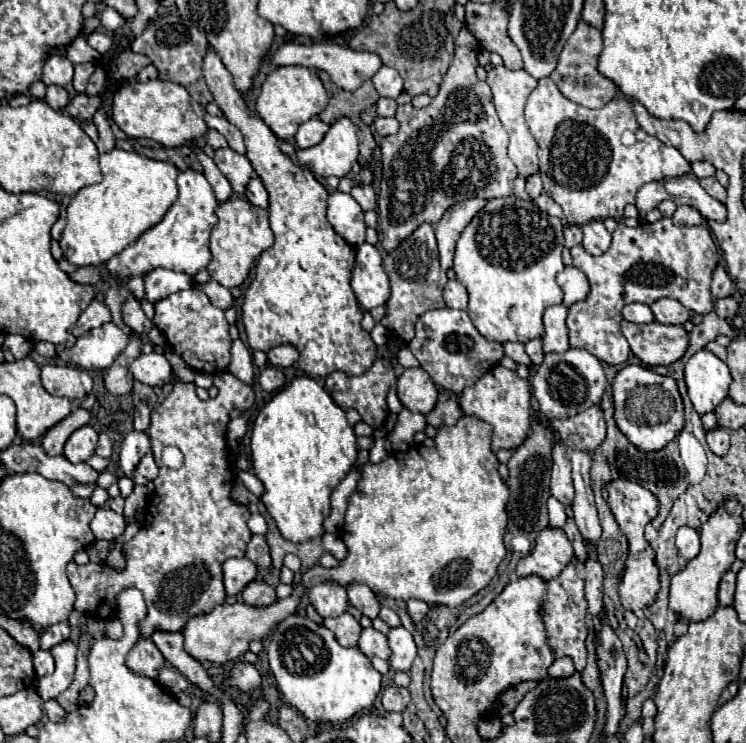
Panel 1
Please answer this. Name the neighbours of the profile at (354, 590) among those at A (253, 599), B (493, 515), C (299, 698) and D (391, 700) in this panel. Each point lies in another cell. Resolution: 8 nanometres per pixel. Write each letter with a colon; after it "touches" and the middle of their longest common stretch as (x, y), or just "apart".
A: apart
B: touches (365, 584)
C: apart
D: apart

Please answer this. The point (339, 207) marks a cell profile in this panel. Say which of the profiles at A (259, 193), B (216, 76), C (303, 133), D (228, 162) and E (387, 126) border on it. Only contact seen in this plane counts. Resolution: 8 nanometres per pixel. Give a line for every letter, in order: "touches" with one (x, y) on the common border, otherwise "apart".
A: apart
B: touches (332, 226)
C: apart
D: apart
E: apart

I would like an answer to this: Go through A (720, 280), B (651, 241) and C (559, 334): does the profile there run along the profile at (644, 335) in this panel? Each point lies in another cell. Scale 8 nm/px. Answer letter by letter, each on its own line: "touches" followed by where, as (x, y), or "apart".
A: apart
B: touches (625, 337)
C: apart

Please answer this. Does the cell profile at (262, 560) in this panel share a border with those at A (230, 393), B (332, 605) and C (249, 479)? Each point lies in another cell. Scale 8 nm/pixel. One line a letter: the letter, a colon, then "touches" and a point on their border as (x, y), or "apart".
A: touches (246, 545)
B: apart
C: apart

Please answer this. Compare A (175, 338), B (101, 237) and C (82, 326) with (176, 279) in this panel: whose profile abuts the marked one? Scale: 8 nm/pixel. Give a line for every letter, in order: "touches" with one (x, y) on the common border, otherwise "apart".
A: touches (174, 292)
B: apart
C: apart

